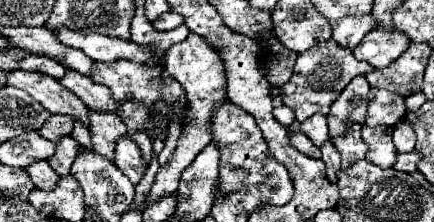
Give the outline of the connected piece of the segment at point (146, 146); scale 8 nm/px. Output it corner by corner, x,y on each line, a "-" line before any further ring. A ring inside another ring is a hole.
134,134
134,136
132,136
132,140
140,146
140,150
142,150
144,158
146,158
146,160
150,160
150,158
152,158
152,140
148,140
144,134

